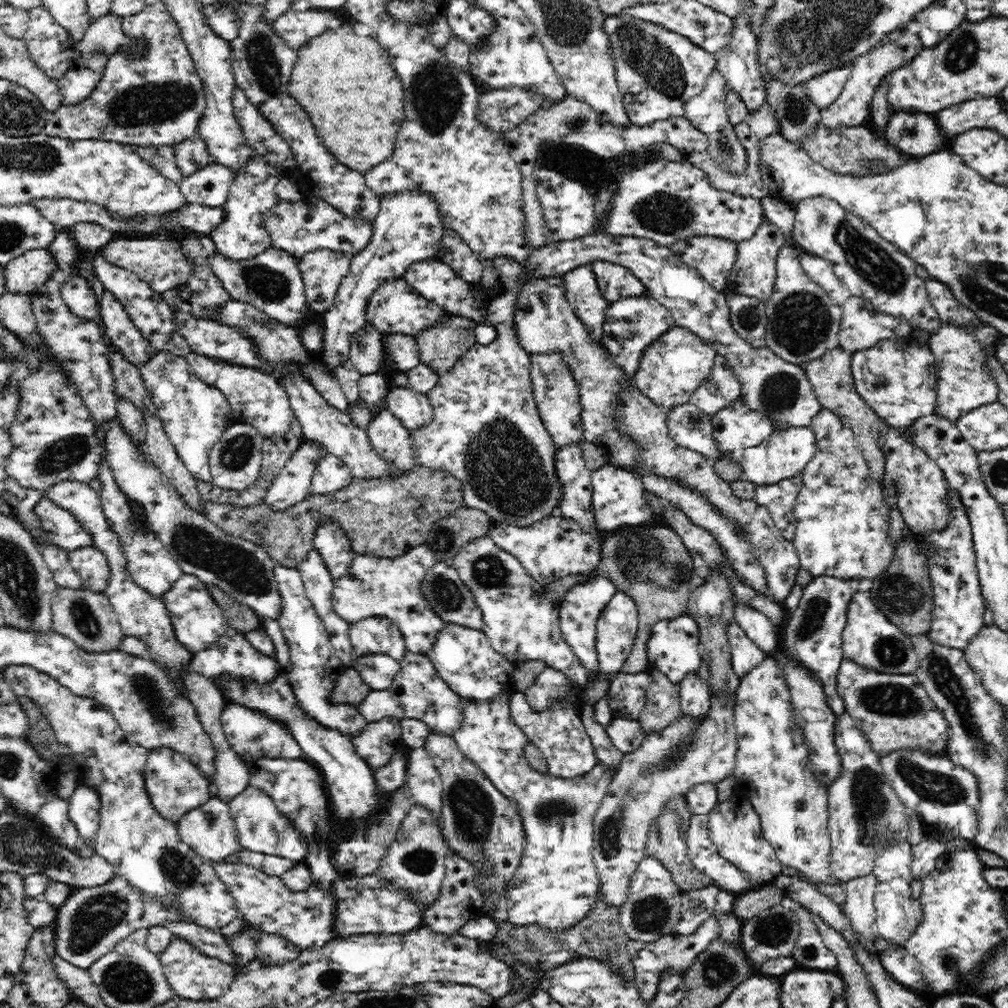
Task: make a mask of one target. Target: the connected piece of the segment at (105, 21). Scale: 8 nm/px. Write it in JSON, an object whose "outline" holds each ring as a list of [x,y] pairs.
{"outline":[[[108,13],[90,22],[85,36],[76,43],[76,55],[84,58],[92,54],[123,54],[133,58],[144,58],[148,54],[148,39],[127,36],[122,29],[122,21],[119,16]]]}

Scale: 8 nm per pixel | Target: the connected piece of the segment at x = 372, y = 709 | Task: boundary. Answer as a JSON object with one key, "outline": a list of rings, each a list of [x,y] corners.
{"outline":[[[407,650],[399,663],[401,667],[392,684],[386,690],[372,689],[363,703],[358,705],[362,714],[365,714],[369,722],[378,722],[384,718],[396,718],[398,721],[408,718],[420,720],[432,732],[453,737],[455,730],[462,725],[466,699],[458,696],[448,683],[440,678],[426,654],[414,654]]]}

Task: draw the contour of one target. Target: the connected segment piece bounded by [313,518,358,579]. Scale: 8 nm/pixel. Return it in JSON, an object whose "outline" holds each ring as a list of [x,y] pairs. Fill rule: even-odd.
{"outline":[[[326,518],[326,520],[319,522],[318,528],[315,529],[313,548],[316,548],[321,553],[321,556],[324,557],[325,564],[328,565],[328,569],[334,579],[342,578],[350,569],[354,558],[358,555],[353,551],[351,540],[346,535],[344,528],[335,518]]]}

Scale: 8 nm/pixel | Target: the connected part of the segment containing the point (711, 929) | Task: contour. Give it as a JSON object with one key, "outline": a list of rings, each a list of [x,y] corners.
{"outline":[[[719,889],[717,894],[717,903],[713,908],[712,914],[692,933],[689,935],[680,934],[677,936],[675,932],[662,936],[656,942],[644,942],[643,940],[629,940],[627,948],[633,961],[633,969],[635,970],[636,980],[640,997],[649,1003],[652,999],[656,998],[658,994],[658,983],[660,975],[670,969],[676,975],[684,976],[687,968],[691,967],[695,956],[700,954],[708,945],[718,939],[720,936],[720,923],[718,923],[718,916],[720,914],[730,914],[733,912],[734,902],[736,902],[735,893],[731,893],[726,889]]]}

